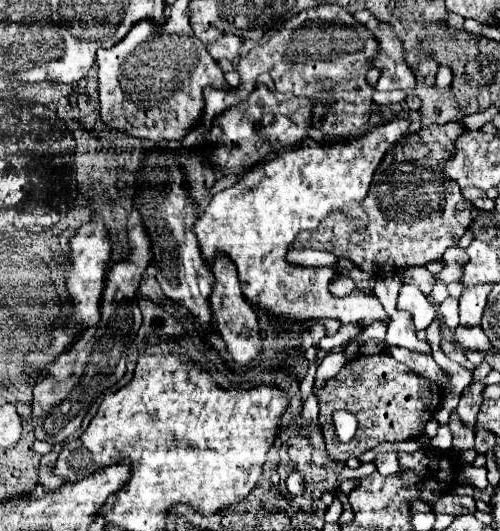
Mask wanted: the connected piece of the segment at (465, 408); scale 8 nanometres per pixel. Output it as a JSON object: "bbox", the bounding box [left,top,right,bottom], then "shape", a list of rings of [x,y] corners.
{"bbox":[456,384,484,430],"shape":[[[472,384],[472,386],[464,388],[464,392],[460,396],[460,404],[456,408],[462,424],[468,426],[468,428],[472,428],[472,430],[476,428],[476,416],[480,412],[482,392],[484,392],[484,384]]]}

